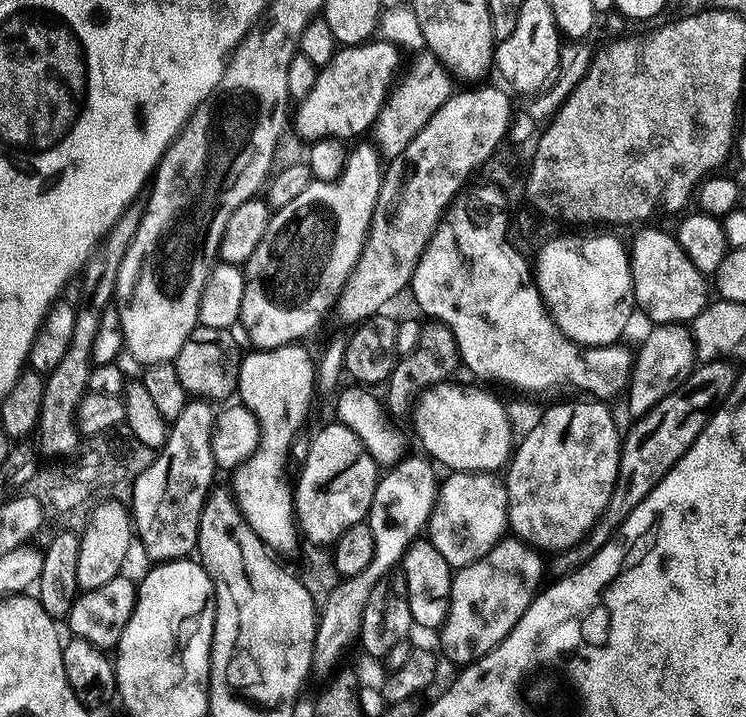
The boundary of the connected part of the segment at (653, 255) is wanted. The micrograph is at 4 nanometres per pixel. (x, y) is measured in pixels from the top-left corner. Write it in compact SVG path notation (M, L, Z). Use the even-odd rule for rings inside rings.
M660 228L642 229L641 232L633 238L632 244L630 240L630 259L632 261L632 288L636 291L635 303L639 305L639 307L641 304L641 306L644 307L646 311L648 311L648 316L650 319L652 319L652 322L655 322L657 325L668 323L679 324L681 322L692 322L696 319L696 315L699 314L699 312L702 311L703 308L708 307L710 303L710 297L708 297L708 288L710 292L709 281L708 284L706 281L704 281L707 280L705 273L700 272L696 268L694 262L692 262L688 257L687 253L684 252L682 246L680 245L680 241L676 239L675 235L673 235L671 231L663 232L663 230Z

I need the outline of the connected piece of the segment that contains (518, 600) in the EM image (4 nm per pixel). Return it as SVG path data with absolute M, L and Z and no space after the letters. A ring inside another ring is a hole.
M505 538L489 550L483 560L468 564L453 575L452 602L438 636L445 654L454 663L459 666L476 663L514 630L541 587L540 556L531 544L519 538Z

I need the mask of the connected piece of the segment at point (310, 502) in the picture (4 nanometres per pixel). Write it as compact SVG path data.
M331 422L316 432L300 481L294 484L294 503L299 529L312 546L332 546L350 530L350 526L367 521L382 475L376 469L377 457L344 424Z

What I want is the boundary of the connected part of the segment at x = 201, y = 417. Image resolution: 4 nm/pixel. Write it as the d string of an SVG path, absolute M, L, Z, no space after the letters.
M203 398L189 399L182 414L171 421L167 440L153 455L152 464L139 469L130 510L139 547L144 547L149 561L182 560L196 548L204 503L214 487L212 479L218 475L212 453L213 423L213 405Z

